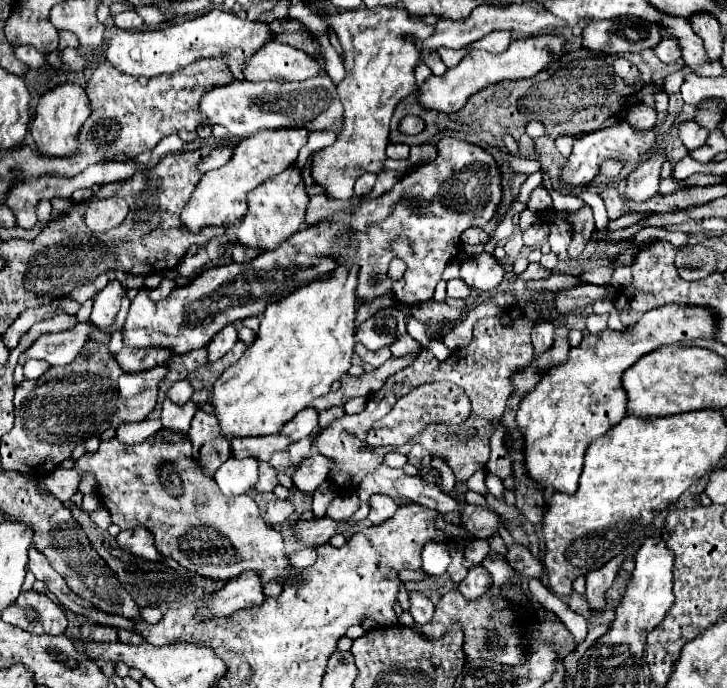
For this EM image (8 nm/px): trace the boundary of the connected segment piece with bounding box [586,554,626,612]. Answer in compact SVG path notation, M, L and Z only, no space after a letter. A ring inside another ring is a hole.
M616 556L614 560L610 560L610 564L606 564L604 568L600 568L598 572L590 572L586 576L586 598L588 598L588 604L592 610L596 612L602 612L604 604L606 604L606 598L604 598L604 592L612 586L622 562L626 560L626 556Z

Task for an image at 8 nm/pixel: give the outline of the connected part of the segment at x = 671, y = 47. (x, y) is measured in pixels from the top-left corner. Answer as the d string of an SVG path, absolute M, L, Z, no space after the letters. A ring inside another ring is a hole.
M664 38L658 46L654 46L654 54L666 64L674 64L674 60L682 58L682 54L678 52L678 44L674 44L674 40L670 38Z

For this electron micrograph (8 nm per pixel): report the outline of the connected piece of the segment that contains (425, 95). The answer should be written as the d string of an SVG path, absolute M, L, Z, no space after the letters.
M530 36L526 40L516 40L508 46L502 54L490 54L482 50L472 50L466 54L458 66L448 68L442 76L430 76L424 84L418 88L418 104L424 110L436 110L444 114L458 112L472 94L486 88L488 84L496 84L502 80L518 80L518 78L530 78L536 76L542 68L546 68L550 62L558 58L562 52L566 40L564 36Z

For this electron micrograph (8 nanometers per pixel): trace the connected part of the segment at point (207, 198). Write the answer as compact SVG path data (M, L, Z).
M290 128L290 130L278 130L268 134L258 134L244 138L236 148L228 164L222 168L210 170L200 178L200 184L196 186L192 198L188 200L186 208L182 210L182 226L198 234L206 226L222 226L222 224L234 224L240 222L246 214L246 196L252 188L256 188L262 180L286 170L298 156L298 150L306 144L308 132L304 128Z

